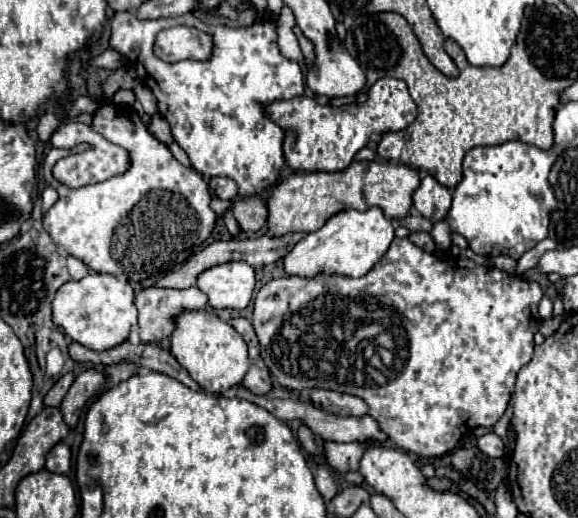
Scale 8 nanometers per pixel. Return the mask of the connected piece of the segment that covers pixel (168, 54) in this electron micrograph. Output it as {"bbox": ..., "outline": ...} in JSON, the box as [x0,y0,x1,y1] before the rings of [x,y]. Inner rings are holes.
{"bbox":[155,26,213,62],"outline":[[[175,26],[161,30],[155,40],[155,56],[165,62],[197,60],[205,62],[213,54],[213,36],[193,26]]]}

